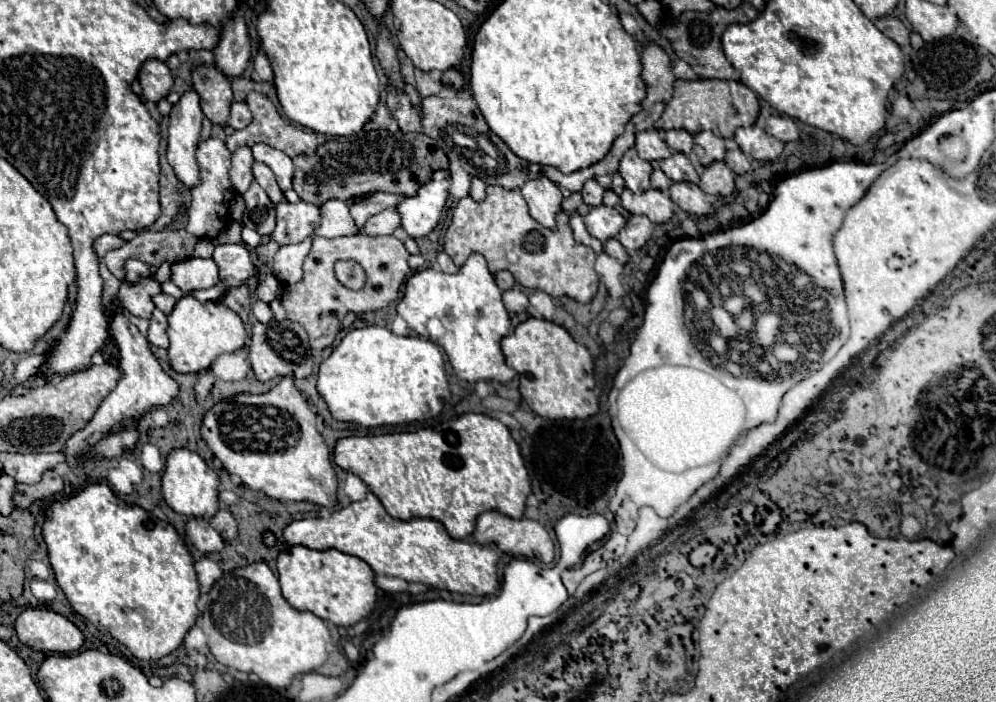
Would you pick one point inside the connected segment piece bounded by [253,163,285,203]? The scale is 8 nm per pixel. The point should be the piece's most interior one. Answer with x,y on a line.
264,176

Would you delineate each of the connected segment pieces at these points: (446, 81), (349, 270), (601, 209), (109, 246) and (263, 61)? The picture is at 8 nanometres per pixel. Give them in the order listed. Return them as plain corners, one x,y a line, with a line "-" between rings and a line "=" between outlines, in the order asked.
451,67
451,69
447,69
447,71
441,73
441,85
449,85
455,93
461,91
465,87
465,83
467,81
465,81
463,73
459,69
455,69
455,67
=
337,261
335,275
339,283
349,289
361,289
365,285
365,271
357,261
=
599,205
599,207
591,207
591,211
585,217
585,225
595,239
605,243
607,239
613,239
623,229
625,219
617,209
=
101,235
97,241
95,241
95,251
99,257
103,257
107,251
113,251
117,247
121,247
125,241
117,235
=
259,51
253,57
253,75
251,75
251,79
253,81
273,81
273,69
271,69
271,63
269,63
269,59
263,51

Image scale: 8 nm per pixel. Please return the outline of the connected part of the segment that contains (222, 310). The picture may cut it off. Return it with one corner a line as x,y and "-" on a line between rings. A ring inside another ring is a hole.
191,295
177,301
173,313
169,315
169,361
177,373
197,373
211,367
211,363
223,355
241,349
247,341
247,331
241,317
223,305
223,301
201,303

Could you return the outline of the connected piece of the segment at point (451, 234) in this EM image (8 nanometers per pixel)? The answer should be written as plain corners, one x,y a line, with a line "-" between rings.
487,185
487,197
483,201
475,201
469,195
463,197
457,207
453,209
453,217
451,217
451,225
443,237
443,249
445,253
453,259
453,263
457,267
461,267
467,257
471,253
481,253
487,263
489,263
489,271
497,273
497,271
509,271
513,273
515,281
521,283
527,289
539,289
551,297
561,297
567,295
579,303
589,303
593,299
593,295
597,293
597,285
599,285
599,277
593,269
595,265
595,253
591,247
587,245
579,245
573,237
571,225
569,225
569,217
565,211
561,211
557,215
557,231
545,229
543,225
539,225
527,209
527,203
521,195
519,189
503,189
497,185

